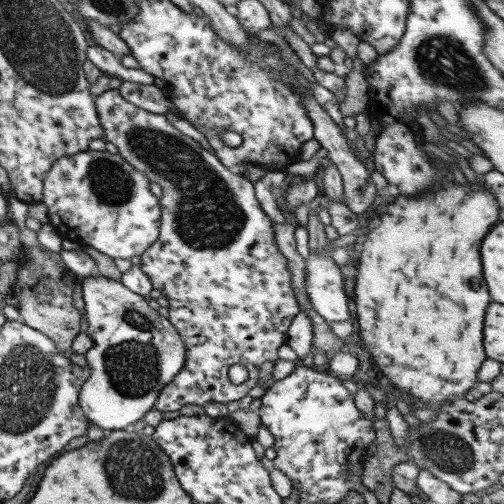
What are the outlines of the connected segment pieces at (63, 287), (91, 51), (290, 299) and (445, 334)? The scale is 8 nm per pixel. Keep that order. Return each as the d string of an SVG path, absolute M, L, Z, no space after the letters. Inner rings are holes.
M23 246L28 249L32 260L20 262L17 260L16 283L11 293L18 296L20 320L32 329L40 331L56 343L58 353L70 358L74 354L72 346L74 339L82 328L82 314L72 303L72 294L76 285L75 275L62 263L50 258L45 247Z
M90 46L87 49L87 60L92 62L100 71L110 76L119 77L124 81L153 85L155 78L138 69L122 66L120 58L100 46Z
M110 89L103 92L95 99L98 119L100 125L104 129L107 142L111 142L118 149L118 154L126 159L135 170L142 172L150 182L160 184L162 186L162 196L160 196L160 212L161 224L160 234L156 242L152 242L152 246L148 246L141 255L140 268L148 278L150 278L153 288L160 290L161 296L168 300L169 322L180 333L186 345L186 362L183 369L176 374L176 378L169 382L158 394L156 398L155 409L163 412L174 412L180 410L184 404L196 404L196 406L204 406L208 402L218 402L218 404L226 404L234 402L234 400L243 399L248 395L248 391L259 382L260 366L267 360L275 361L279 358L279 348L287 344L288 329L292 320L299 314L299 304L292 288L291 272L287 268L286 257L280 252L276 244L276 236L274 236L274 226L269 216L260 208L258 200L256 200L256 192L252 182L243 178L238 172L232 172L222 162L217 155L204 149L200 143L192 139L190 136L183 134L177 127L172 125L168 116L147 112L134 104L125 100L118 89ZM232 364L242 364L248 370L248 378L241 384L233 384L228 378L228 370Z
M454 182L440 186L436 192L428 192L424 196L416 196L416 198L404 198L398 196L396 200L384 203L379 208L376 224L370 228L367 239L363 244L363 250L358 259L357 269L358 275L354 288L354 298L356 302L356 318L358 318L358 328L360 328L360 336L364 340L366 350L371 354L371 362L376 362L376 374L385 375L398 390L402 390L404 394L410 394L416 400L422 400L429 408L440 406L442 402L465 396L471 388L474 388L478 381L477 371L480 370L482 362L487 356L484 354L484 346L482 346L482 322L484 322L484 314L486 314L486 306L490 304L490 296L488 296L488 288L486 282L482 278L482 264L480 264L480 242L482 238L488 234L490 226L496 224L499 220L500 206L498 200L490 194L490 192L466 192L464 198L456 196L458 186Z

